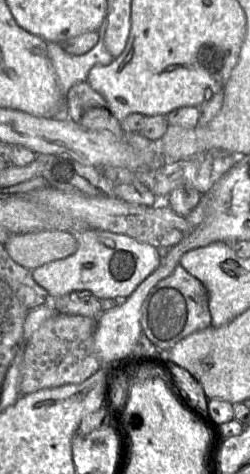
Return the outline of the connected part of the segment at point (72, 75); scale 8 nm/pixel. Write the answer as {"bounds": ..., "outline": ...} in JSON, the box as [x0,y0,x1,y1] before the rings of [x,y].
{"bounds":[47,17,114,96],"outline":[[[107,17],[97,30],[98,41],[96,45],[82,55],[67,53],[60,43],[47,43],[48,56],[53,65],[59,87],[65,96],[73,85],[87,80],[88,73],[94,65],[108,65],[113,61],[114,58],[104,43],[106,28]]]}

